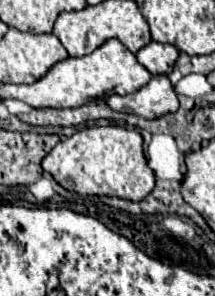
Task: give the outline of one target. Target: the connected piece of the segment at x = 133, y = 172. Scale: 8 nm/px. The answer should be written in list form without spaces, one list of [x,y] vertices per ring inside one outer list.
[[[120,126],[84,128],[70,138],[62,138],[42,160],[42,168],[50,172],[60,186],[82,196],[118,196],[140,202],[156,184],[156,176],[144,158],[140,132]]]

